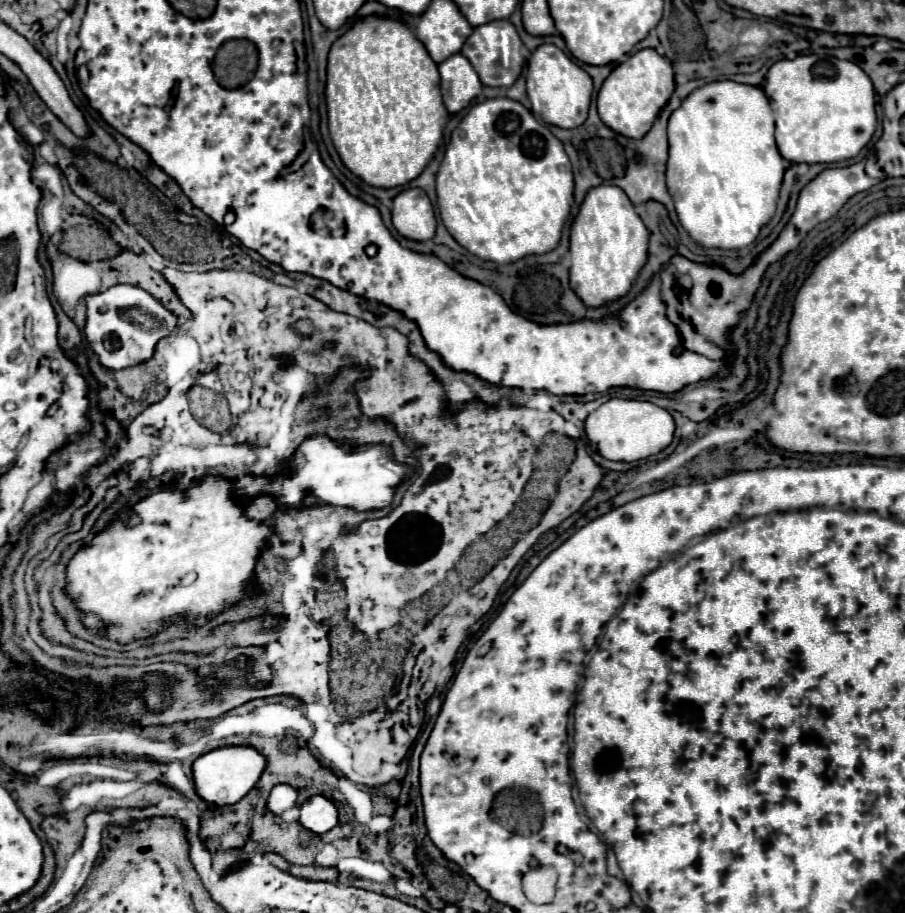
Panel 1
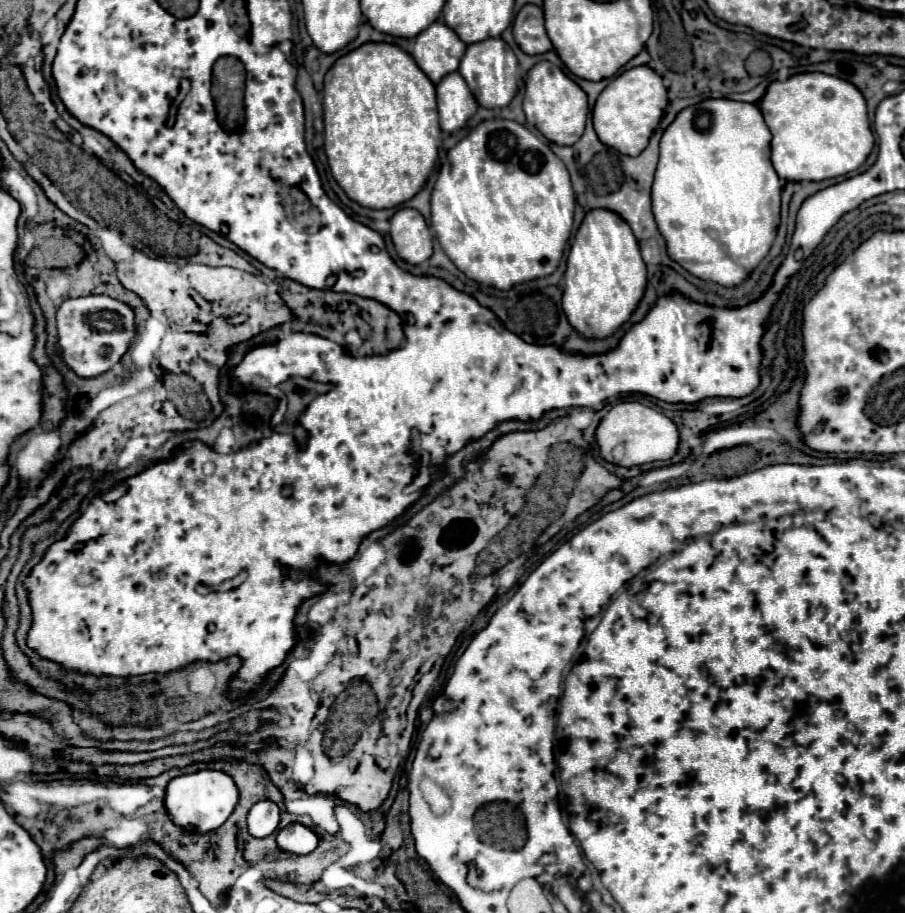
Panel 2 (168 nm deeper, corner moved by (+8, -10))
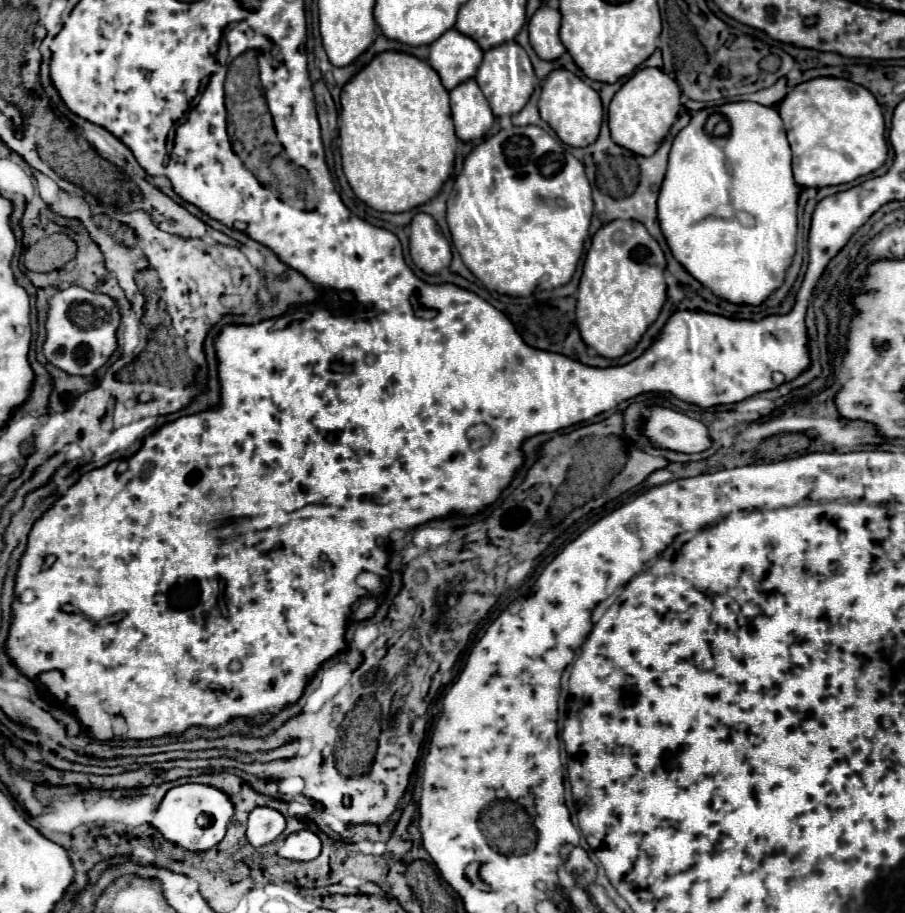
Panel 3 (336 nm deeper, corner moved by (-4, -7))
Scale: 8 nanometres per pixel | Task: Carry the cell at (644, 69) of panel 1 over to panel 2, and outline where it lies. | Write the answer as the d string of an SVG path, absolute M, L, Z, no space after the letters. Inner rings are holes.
M650 66L630 68L614 78L598 96L592 110L594 130L606 146L618 150L620 154L638 156L648 146L650 136L662 118L666 102L668 96L662 78Z

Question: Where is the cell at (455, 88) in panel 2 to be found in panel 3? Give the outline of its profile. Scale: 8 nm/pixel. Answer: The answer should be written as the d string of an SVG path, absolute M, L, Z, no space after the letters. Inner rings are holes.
M474 79L450 91L450 105L456 135L460 141L466 143L472 139L480 139L490 131L494 115Z

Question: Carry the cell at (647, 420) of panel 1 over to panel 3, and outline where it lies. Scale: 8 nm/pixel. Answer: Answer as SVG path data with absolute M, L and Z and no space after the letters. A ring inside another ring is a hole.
M664 407L650 409L644 433L656 447L680 453L700 453L712 445L708 427L702 421Z

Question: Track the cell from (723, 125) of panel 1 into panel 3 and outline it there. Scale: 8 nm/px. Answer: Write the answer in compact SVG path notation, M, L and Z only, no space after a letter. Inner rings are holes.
M750 101L726 103L720 107L708 107L692 115L692 121L672 139L668 171L658 197L658 223L674 259L716 297L734 305L760 305L766 301L786 277L786 269L796 253L798 233L798 198L800 187L792 177L792 153L784 133L782 119L776 107L764 107ZM710 115L722 115L730 131L714 137L704 127ZM716 217L722 223L710 225L708 241L712 245L732 249L734 253L716 253L706 249L706 225L704 219Z

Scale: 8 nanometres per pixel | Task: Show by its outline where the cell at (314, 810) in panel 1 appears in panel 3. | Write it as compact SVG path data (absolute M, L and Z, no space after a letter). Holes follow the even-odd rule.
M302 829L284 839L282 847L278 849L278 857L290 861L312 861L320 855L320 847L322 845L318 835L308 829Z

